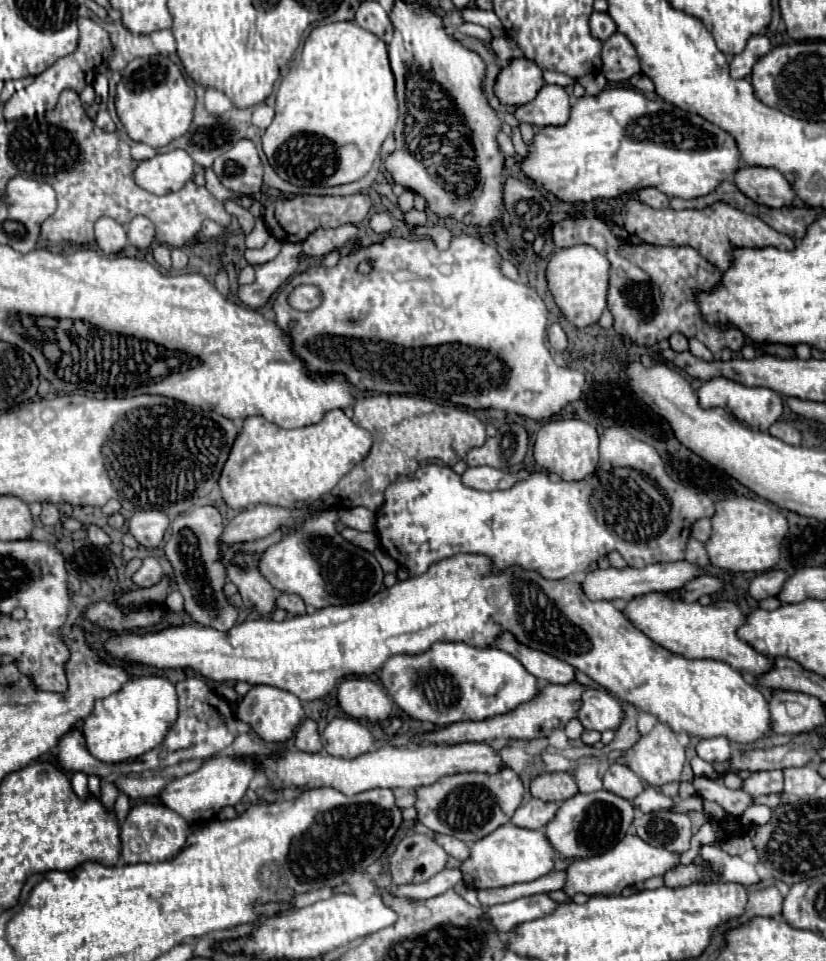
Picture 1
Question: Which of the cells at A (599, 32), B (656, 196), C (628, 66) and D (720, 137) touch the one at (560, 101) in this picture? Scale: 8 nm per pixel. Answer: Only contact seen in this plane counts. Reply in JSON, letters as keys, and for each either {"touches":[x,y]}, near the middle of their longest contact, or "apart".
{"A":"apart","B":"apart","C":"apart","D":{"touches":[559,124]}}

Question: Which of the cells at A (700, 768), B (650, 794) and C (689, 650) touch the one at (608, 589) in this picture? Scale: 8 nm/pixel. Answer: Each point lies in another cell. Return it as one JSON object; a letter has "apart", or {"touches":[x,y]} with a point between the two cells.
{"A":"apart","B":"apart","C":{"touches":[648,592]}}

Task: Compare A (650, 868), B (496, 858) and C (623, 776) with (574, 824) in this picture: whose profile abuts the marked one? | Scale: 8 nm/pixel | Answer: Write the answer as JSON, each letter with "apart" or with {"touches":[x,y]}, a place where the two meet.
{"A":{"touches":[603,852]},"B":{"touches":[550,842]},"C":{"touches":[616,794]}}

